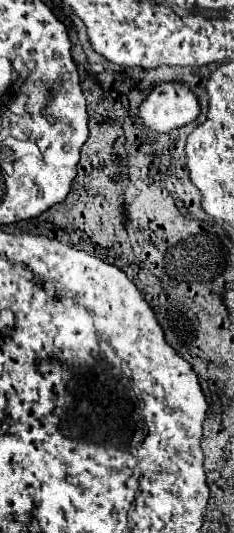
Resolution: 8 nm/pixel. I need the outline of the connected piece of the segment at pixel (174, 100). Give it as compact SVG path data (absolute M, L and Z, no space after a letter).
M167 82L153 88L139 108L139 118L145 128L167 134L175 128L191 124L199 116L197 96L179 82Z

